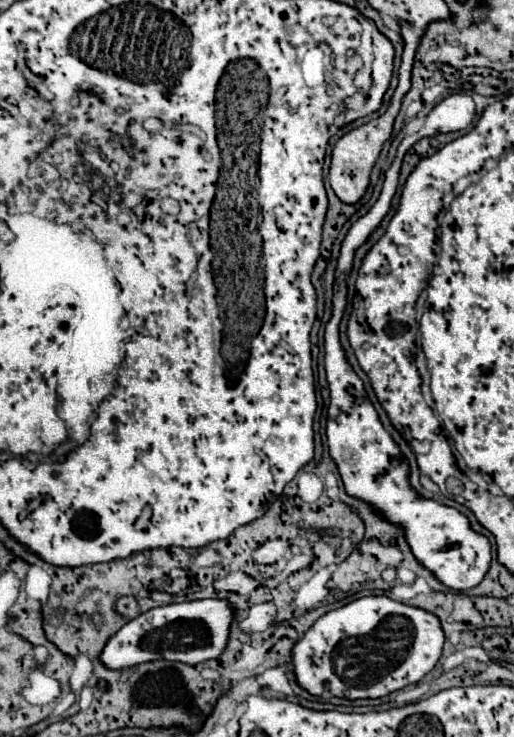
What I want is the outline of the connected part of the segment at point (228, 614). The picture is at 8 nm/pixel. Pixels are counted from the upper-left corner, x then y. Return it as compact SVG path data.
M200 599L156 607L128 621L114 637L110 637L100 659L108 669L134 667L156 659L180 661L188 665L216 659L226 649L232 619L234 609L226 599Z

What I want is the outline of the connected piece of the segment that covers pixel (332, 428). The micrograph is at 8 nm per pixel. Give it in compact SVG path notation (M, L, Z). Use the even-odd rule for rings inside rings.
M336 279L330 323L326 325L324 349L326 349L326 377L330 385L330 405L326 436L329 454L340 471L342 483L348 495L372 503L388 521L400 523L406 533L406 541L416 559L430 569L446 587L454 591L466 591L476 587L490 569L492 553L488 537L476 533L464 513L454 507L442 505L434 499L426 499L410 485L410 463L402 455L398 443L384 429L378 411L366 397L354 397L350 389L358 389L362 379L354 373L340 345L339 325L346 309L348 285L344 279Z

